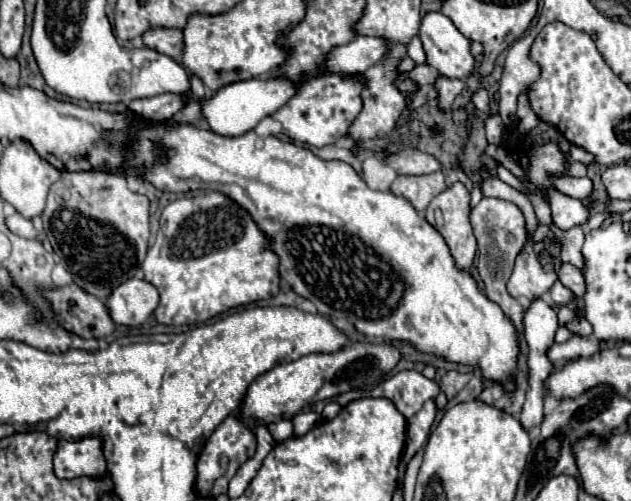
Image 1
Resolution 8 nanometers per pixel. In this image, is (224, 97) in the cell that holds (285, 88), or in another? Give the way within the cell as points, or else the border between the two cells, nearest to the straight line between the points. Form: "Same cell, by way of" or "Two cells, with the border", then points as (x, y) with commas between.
Same cell, by way of (272, 99)

